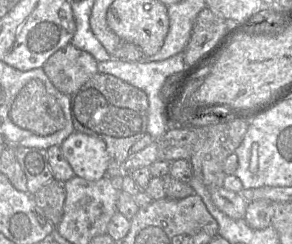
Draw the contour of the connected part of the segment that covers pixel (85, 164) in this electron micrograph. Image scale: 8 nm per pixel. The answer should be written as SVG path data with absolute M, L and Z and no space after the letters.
M74 132L62 142L60 148L76 176L86 180L107 176L109 155L103 140Z

